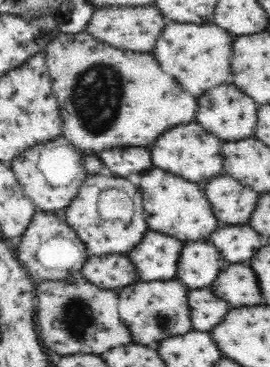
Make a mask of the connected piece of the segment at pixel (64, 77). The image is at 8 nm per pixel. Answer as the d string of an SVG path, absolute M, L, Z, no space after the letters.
M85 29L77 34L60 32L57 38L47 44L44 62L46 69L49 69L54 96L61 108L63 135L84 153L101 152L123 145L151 145L175 125L195 121L199 107L197 97L187 93L175 77L165 73L153 53L135 53L130 49L119 48L97 40Z

